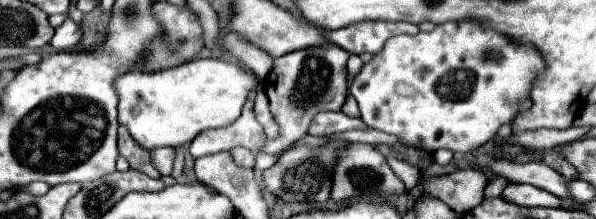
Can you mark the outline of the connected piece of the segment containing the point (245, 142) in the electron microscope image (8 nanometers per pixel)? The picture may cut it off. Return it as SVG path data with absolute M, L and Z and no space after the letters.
M249 100L243 108L243 114L239 116L237 122L233 122L227 128L215 128L215 130L205 130L205 134L199 134L191 142L191 156L207 156L207 154L217 154L223 150L231 150L237 146L249 148L251 152L261 152L265 146L265 132L263 126L257 122L255 112L253 112L253 102Z

